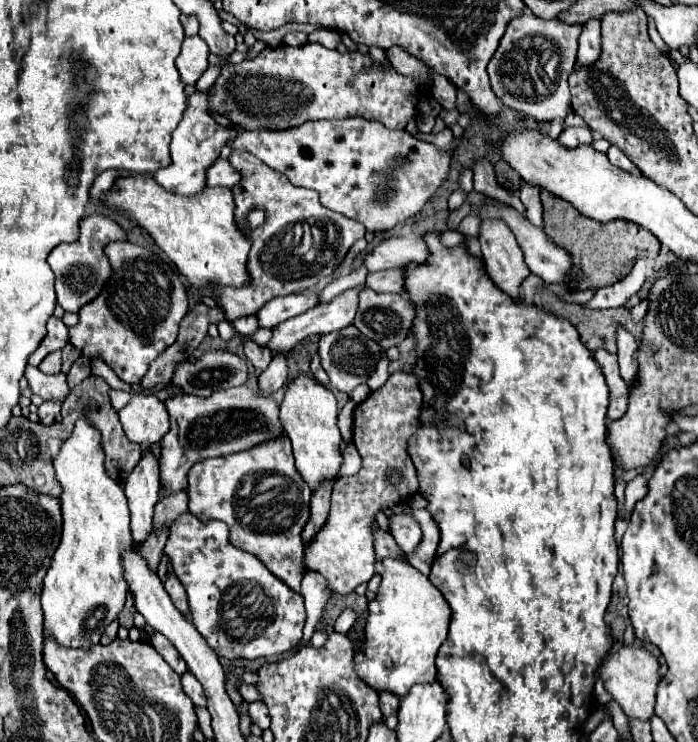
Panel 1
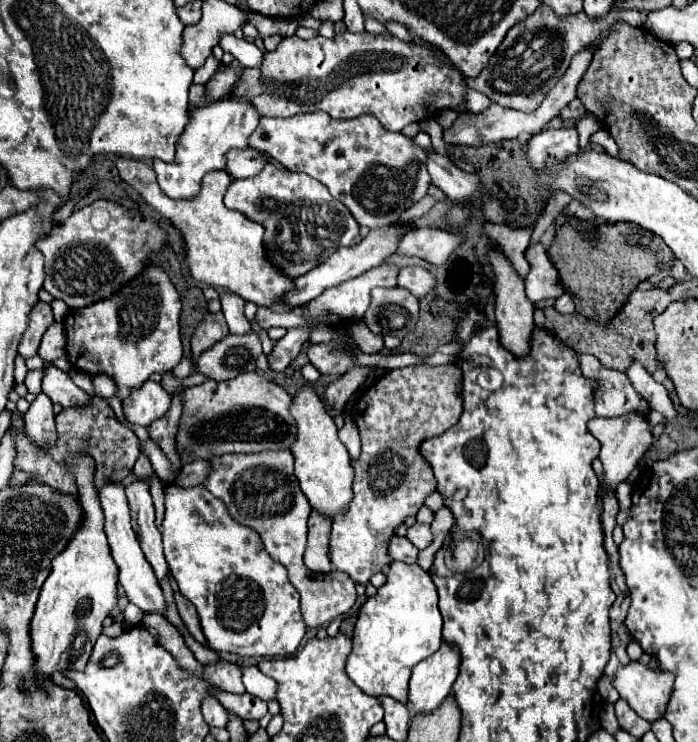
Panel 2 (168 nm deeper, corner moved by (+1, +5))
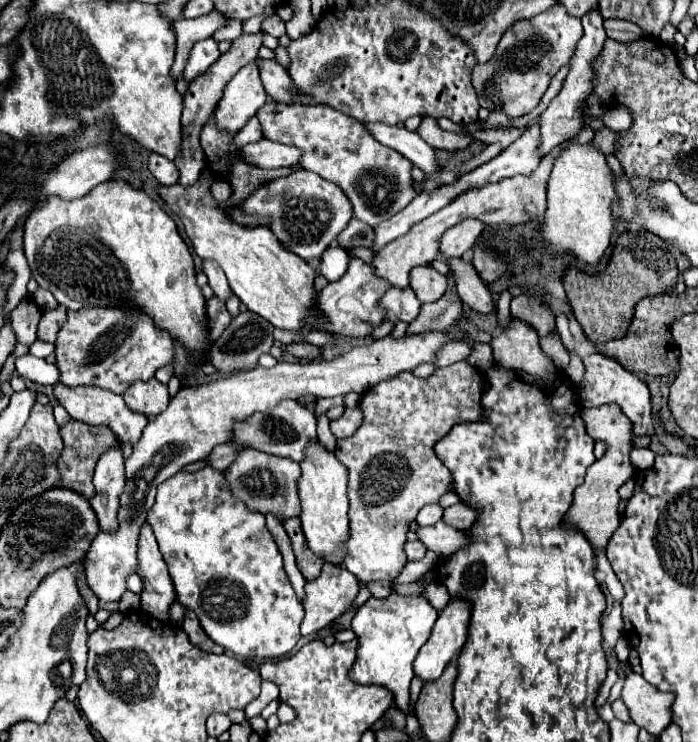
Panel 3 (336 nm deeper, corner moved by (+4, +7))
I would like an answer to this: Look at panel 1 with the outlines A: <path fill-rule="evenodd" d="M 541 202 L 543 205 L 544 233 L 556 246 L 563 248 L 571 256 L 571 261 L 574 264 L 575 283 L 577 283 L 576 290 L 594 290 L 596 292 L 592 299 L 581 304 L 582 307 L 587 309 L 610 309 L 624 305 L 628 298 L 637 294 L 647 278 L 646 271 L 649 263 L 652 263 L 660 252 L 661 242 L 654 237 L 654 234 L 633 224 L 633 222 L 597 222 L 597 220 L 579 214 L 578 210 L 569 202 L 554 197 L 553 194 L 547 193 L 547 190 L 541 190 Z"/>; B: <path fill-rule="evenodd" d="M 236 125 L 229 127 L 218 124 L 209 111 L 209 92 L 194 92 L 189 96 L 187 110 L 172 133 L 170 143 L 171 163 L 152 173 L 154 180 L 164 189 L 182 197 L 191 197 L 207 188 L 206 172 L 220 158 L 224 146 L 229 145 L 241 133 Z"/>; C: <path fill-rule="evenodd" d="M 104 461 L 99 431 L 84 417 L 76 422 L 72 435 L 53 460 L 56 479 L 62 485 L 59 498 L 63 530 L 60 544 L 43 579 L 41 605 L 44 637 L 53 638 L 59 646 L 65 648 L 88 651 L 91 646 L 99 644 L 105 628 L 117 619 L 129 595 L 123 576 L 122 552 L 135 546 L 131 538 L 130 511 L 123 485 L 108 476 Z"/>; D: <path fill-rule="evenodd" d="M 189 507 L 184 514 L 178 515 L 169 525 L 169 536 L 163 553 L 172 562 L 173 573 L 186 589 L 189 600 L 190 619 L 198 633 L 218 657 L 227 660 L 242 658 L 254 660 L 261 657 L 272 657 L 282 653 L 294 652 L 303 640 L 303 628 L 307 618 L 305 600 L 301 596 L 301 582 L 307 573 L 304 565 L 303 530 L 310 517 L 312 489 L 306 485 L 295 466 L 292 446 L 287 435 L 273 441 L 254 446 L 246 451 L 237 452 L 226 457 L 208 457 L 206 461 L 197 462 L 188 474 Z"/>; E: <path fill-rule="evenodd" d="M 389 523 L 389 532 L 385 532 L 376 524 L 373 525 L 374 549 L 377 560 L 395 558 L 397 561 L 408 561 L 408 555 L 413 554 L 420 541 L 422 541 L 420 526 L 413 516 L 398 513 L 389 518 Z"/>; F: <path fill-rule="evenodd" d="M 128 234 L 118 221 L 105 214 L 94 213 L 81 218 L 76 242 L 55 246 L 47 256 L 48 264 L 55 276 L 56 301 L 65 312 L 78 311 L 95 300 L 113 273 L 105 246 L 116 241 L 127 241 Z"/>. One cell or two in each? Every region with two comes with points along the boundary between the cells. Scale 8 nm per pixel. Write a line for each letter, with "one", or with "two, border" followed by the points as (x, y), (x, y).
A: two, border (648, 263), (644, 258), (640, 258), (624, 277), (610, 285), (601, 287), (596, 292)
B: one
C: one
D: two, border (188, 507), (199, 518), (222, 521), (234, 546), (253, 553), (290, 588), (300, 593)
E: two, border (387, 532), (396, 543), (407, 555)
F: one

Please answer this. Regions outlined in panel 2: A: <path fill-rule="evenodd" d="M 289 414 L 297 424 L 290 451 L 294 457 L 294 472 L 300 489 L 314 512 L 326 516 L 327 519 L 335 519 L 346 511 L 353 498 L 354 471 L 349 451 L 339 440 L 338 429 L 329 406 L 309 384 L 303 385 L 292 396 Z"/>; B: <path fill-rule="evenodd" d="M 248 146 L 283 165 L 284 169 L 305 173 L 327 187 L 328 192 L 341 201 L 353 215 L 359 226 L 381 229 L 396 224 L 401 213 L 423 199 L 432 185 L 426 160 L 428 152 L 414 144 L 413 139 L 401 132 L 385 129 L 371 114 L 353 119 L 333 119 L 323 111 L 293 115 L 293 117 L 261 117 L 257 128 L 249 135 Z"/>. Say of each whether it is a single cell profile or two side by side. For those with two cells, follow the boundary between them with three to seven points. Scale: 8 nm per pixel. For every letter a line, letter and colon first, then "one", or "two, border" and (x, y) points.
A: one
B: one

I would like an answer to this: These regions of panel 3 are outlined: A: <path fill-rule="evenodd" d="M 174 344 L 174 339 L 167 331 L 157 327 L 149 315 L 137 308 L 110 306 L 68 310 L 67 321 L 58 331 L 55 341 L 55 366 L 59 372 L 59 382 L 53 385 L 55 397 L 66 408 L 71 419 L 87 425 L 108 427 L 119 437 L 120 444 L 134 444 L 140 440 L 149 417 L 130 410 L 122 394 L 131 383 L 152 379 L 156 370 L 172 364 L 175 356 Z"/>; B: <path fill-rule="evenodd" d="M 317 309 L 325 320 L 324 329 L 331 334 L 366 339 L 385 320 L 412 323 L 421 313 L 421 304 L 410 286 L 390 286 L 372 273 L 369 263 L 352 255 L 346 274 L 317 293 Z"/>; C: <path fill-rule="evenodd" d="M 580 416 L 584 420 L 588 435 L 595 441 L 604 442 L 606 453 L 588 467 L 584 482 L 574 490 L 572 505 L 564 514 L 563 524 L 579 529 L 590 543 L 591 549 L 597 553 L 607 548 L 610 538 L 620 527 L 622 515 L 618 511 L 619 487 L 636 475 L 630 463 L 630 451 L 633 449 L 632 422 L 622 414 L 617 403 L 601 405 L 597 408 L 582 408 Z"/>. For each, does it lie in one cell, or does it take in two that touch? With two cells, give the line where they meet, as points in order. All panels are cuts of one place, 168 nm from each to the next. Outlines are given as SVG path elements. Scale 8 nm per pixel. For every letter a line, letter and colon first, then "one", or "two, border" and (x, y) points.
A: two, border (59, 382), (66, 386), (98, 386), (121, 395)
B: two, border (391, 286), (380, 300), (381, 307), (385, 311), (385, 319)
C: one

